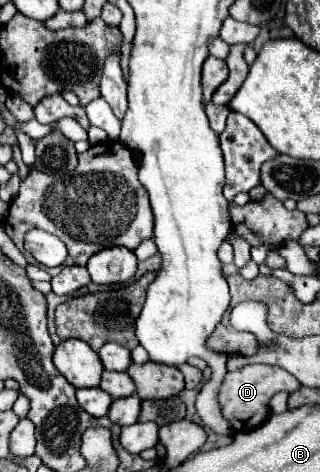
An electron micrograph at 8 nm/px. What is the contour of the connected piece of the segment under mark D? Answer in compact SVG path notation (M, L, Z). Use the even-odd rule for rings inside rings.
M247 364L243 368L237 368L233 372L227 372L223 378L223 384L219 388L219 406L223 418L231 424L233 432L249 432L257 426L261 426L269 418L269 400L277 392L295 392L301 384L283 368L269 366L269 364Z

